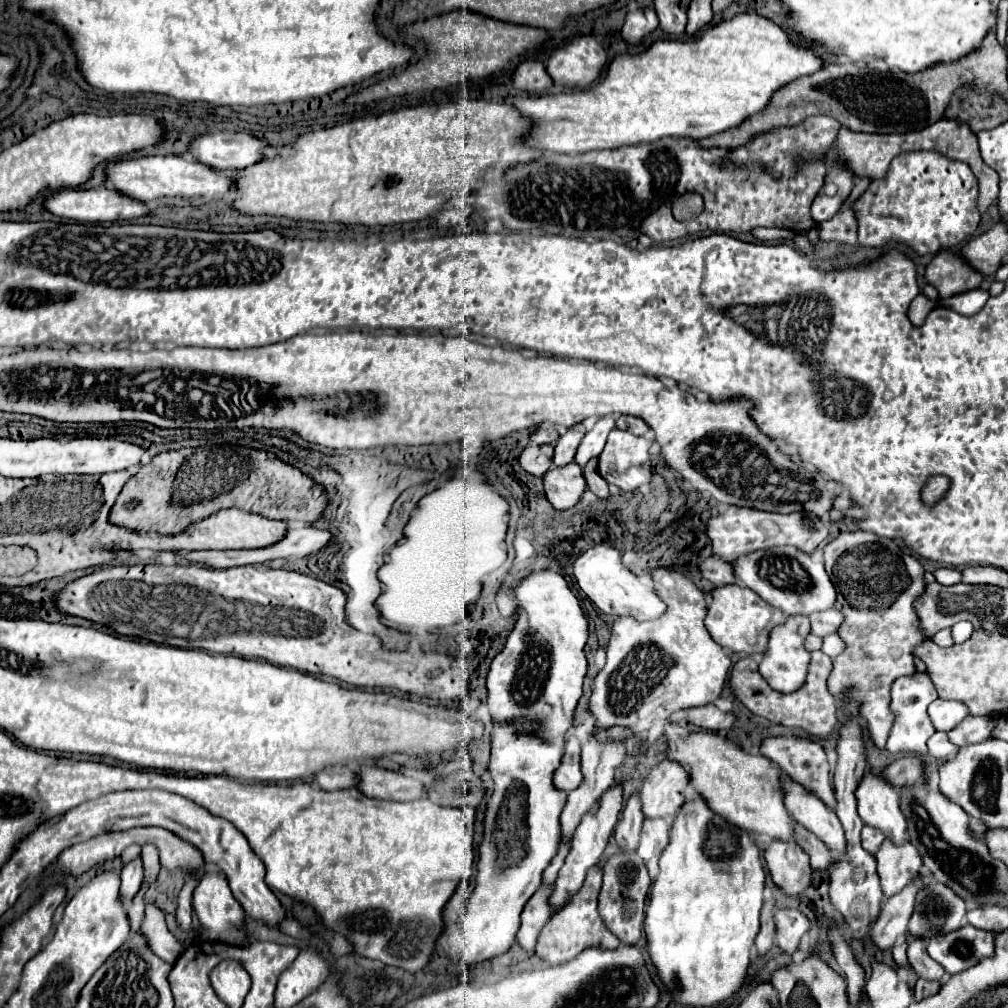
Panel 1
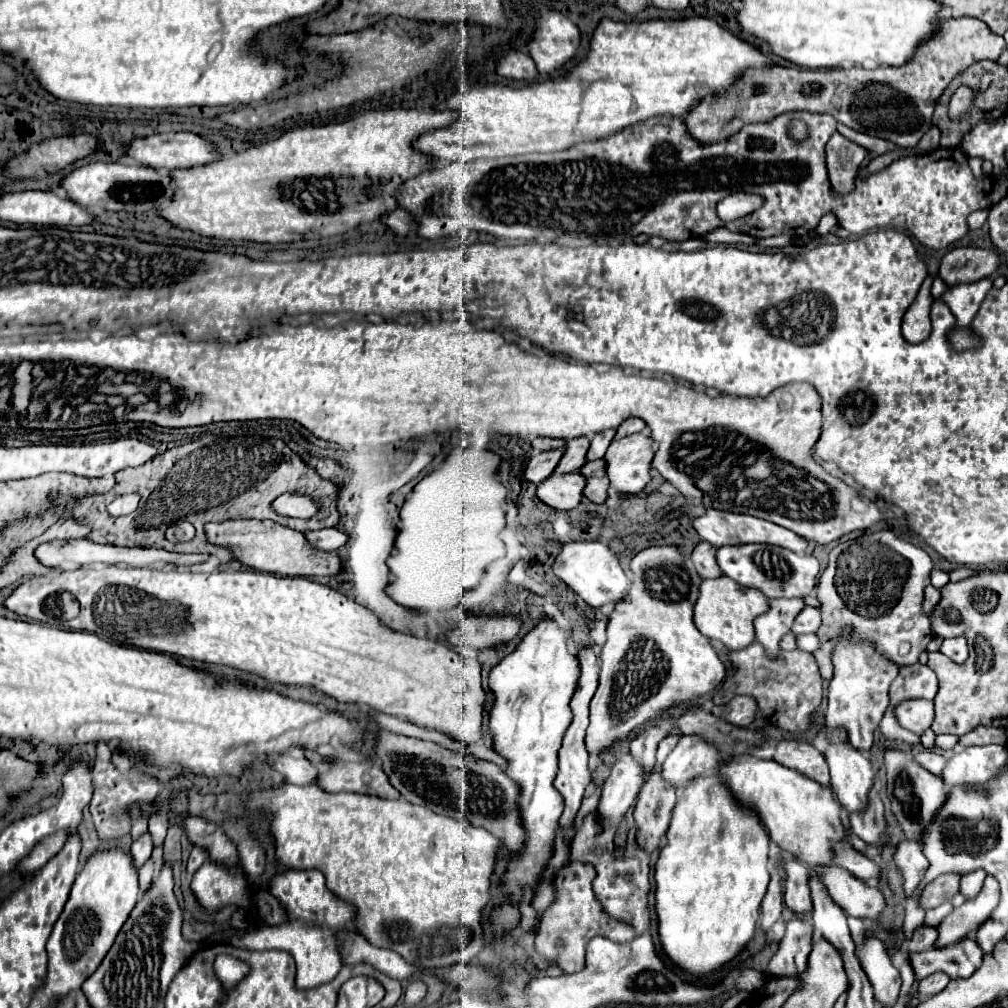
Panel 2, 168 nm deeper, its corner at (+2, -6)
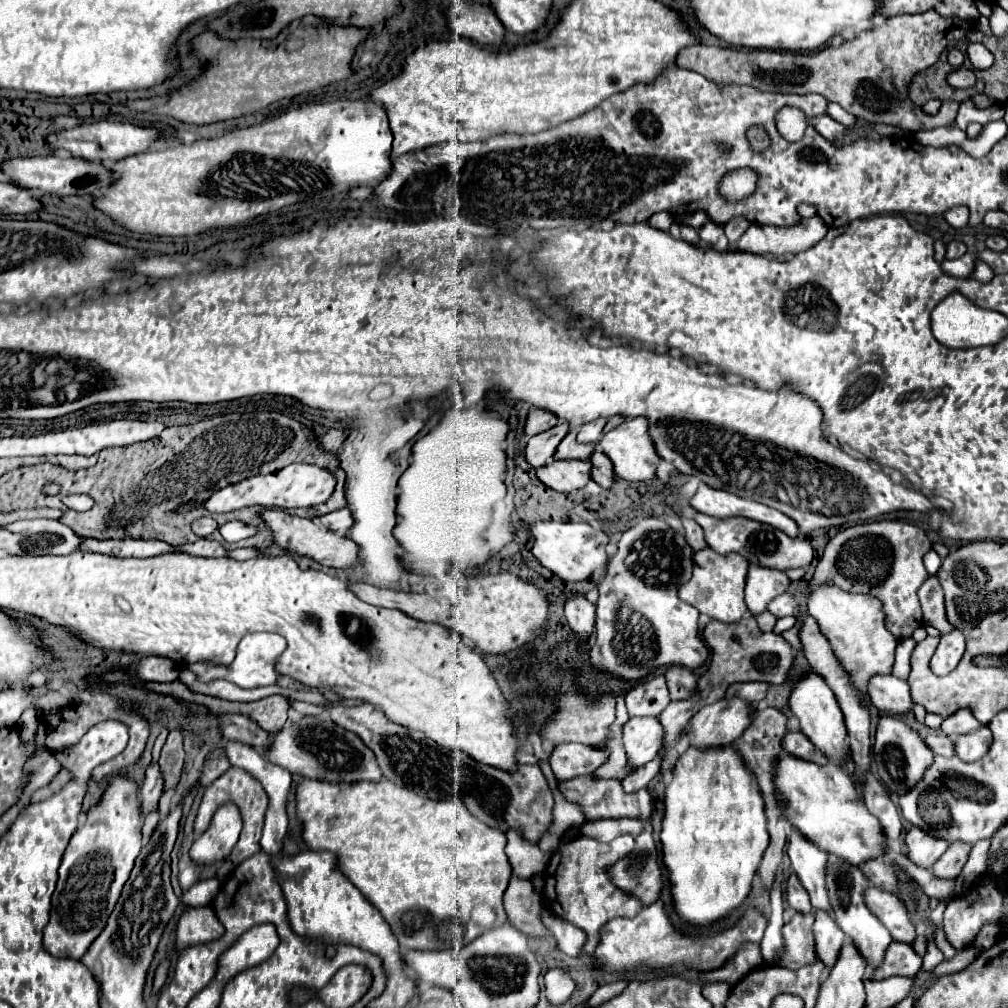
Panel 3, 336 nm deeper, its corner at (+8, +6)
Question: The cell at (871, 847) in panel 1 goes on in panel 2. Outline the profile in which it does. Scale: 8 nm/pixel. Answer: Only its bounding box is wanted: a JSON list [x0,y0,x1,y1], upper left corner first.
[849,789,887,845]

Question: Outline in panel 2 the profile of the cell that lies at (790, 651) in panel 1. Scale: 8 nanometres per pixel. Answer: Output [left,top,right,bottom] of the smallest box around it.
[755,599,805,659]

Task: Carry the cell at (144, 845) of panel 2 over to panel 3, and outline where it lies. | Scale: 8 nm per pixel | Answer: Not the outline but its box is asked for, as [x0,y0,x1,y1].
[141,763,163,813]

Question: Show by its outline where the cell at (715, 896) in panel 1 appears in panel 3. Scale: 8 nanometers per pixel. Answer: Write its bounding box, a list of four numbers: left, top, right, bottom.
[661,745,769,925]

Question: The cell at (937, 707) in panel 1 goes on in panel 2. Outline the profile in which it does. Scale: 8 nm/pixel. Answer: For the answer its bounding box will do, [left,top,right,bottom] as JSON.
[897,701,933,735]

